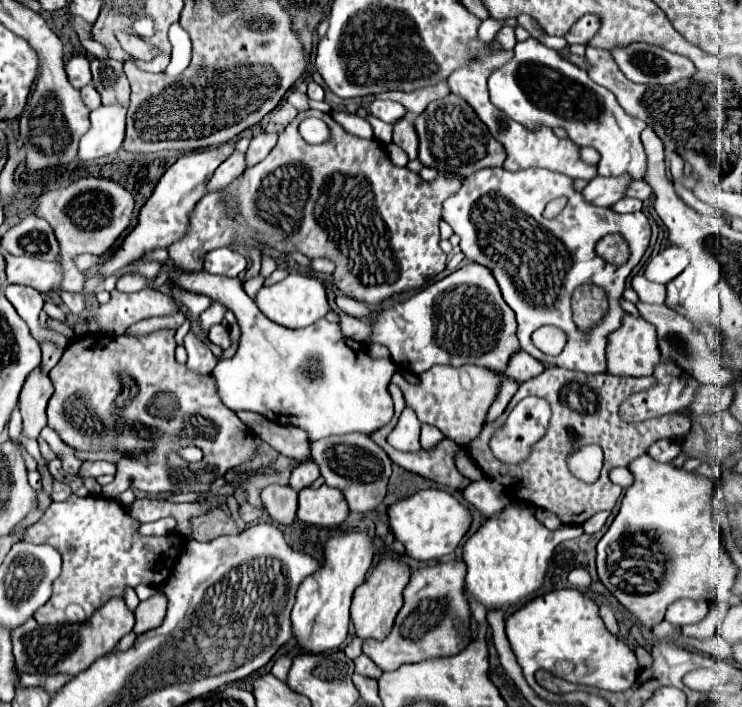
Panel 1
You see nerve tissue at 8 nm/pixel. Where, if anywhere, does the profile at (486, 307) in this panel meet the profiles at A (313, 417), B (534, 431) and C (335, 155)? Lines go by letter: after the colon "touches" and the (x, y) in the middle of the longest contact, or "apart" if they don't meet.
A: touches (395, 362)
B: apart
C: touches (417, 289)

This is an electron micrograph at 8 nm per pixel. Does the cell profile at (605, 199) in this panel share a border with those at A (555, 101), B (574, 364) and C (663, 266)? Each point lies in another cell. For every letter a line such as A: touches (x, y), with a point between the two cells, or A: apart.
A: touches (621, 174)
B: touches (594, 203)
C: apart

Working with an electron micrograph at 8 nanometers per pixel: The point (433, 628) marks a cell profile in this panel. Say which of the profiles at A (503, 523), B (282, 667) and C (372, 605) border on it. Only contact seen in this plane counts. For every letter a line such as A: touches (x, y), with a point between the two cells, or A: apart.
A: touches (466, 572)
B: apart
C: touches (395, 616)

